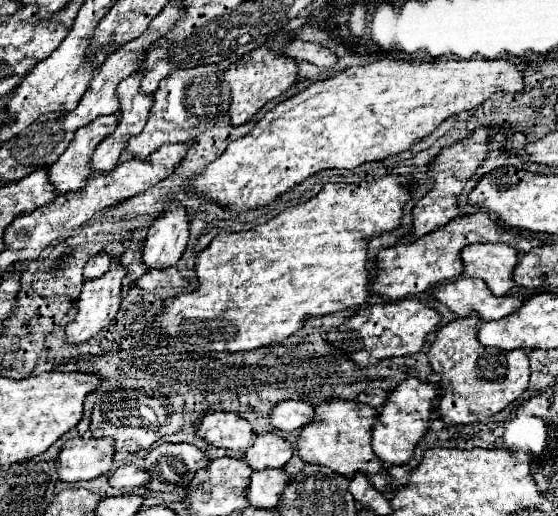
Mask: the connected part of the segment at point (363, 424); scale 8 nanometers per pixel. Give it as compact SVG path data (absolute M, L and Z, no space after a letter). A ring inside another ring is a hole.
M327 400L325 404L315 406L315 416L309 424L299 430L295 440L297 456L307 464L329 466L333 472L351 478L355 472L363 472L377 490L385 492L391 484L385 474L383 462L371 450L371 426L375 422L377 410L359 402L359 400ZM375 478L375 480L373 480Z

